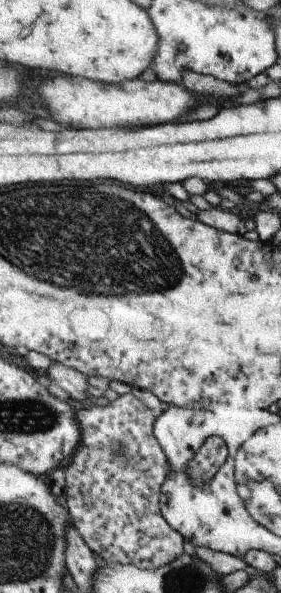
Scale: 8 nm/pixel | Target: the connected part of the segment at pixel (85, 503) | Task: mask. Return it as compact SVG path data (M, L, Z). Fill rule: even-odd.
M125 393L118 395L114 400L110 401L105 406L101 407L84 407L77 405L74 408L73 415L79 428L79 441L75 451L71 454L69 464L64 468L64 490L62 499L67 506L67 514L71 518L72 525L76 529L76 532L81 536L84 544L95 554L96 558L102 563L106 564L123 564L132 565L139 569L154 570L168 564L176 557L184 554L182 551L183 538L173 529L168 526L168 523L162 518L159 511L159 490L163 480L167 476L169 470L169 464L167 458L159 447L158 441L153 433L153 422L155 417L148 407L144 406L136 397L131 393Z

